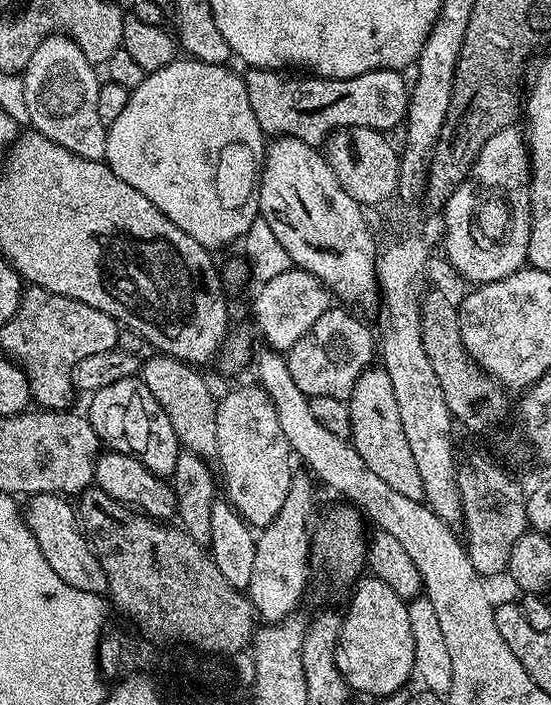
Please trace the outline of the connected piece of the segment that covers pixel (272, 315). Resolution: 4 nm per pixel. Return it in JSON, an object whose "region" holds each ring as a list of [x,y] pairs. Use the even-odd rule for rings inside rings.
{"region":[[[295,266],[261,283],[259,288],[260,293],[252,304],[256,311],[256,328],[264,335],[267,347],[281,354],[287,353],[294,342],[298,342],[298,338],[302,338],[302,334],[306,334],[330,307],[330,293],[320,279]]]}

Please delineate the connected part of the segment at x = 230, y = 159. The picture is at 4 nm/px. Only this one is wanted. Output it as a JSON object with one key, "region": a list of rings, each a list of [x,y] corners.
{"region":[[[178,58],[158,70],[147,73],[142,83],[129,91],[126,110],[122,110],[122,114],[118,114],[118,118],[114,118],[114,122],[107,125],[106,128],[108,137],[106,138],[104,160],[108,168],[114,170],[114,174],[118,174],[118,178],[122,178],[122,182],[142,190],[142,194],[146,194],[146,198],[150,198],[150,202],[154,202],[154,206],[158,206],[158,210],[162,210],[162,214],[166,214],[166,218],[170,218],[170,222],[174,222],[182,230],[186,230],[186,234],[190,234],[190,238],[194,238],[194,242],[198,242],[203,248],[209,250],[224,248],[227,244],[234,243],[236,239],[239,241],[244,238],[250,230],[251,224],[258,217],[258,189],[262,153],[266,148],[266,134],[258,126],[258,118],[254,118],[254,110],[250,110],[250,98],[246,94],[243,75],[239,71],[231,72],[230,69],[231,67],[222,64],[207,64],[191,58]]]}

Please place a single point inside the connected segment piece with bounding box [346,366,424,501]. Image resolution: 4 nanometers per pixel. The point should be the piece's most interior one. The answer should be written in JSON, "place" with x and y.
{"place":[377,435]}

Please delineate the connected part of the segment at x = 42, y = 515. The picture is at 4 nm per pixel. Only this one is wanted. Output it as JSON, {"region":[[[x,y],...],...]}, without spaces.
{"region":[[[35,493],[29,500],[24,517],[50,568],[72,589],[103,593],[107,589],[105,572],[100,569],[100,562],[83,530],[77,509],[57,493]]]}

